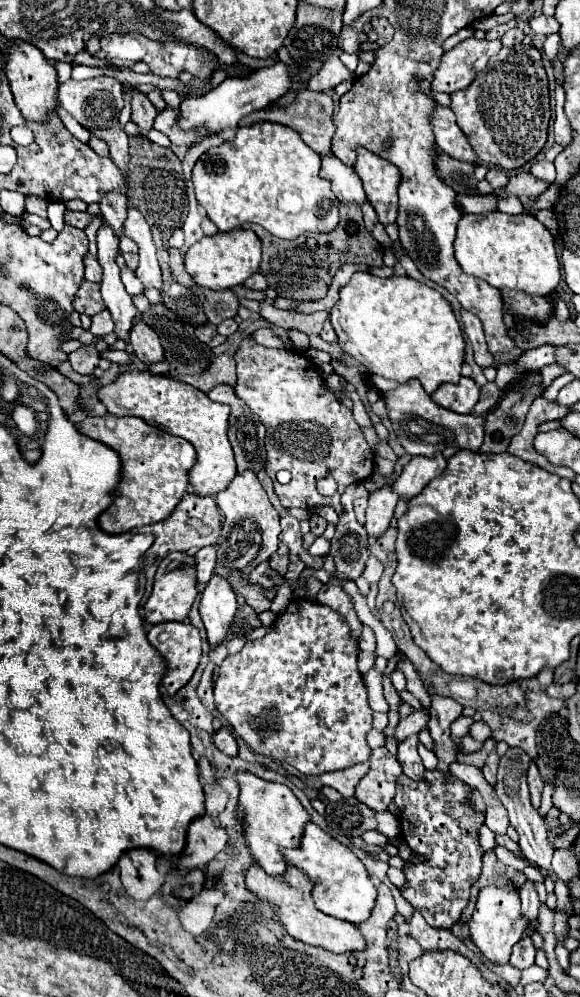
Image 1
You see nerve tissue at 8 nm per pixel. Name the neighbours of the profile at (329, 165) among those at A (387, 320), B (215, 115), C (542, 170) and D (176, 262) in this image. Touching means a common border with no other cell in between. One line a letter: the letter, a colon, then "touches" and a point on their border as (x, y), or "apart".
A: apart
B: apart
C: apart
D: apart

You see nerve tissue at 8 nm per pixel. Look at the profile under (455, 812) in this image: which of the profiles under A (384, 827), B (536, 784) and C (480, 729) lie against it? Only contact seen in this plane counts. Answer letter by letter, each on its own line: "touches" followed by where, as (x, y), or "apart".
A: touches (399, 826)
B: apart
C: apart

